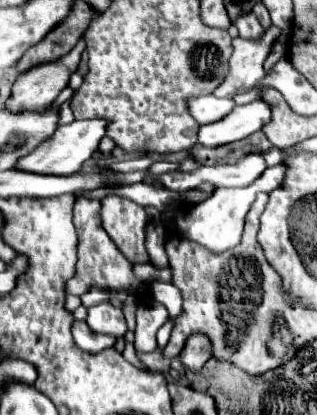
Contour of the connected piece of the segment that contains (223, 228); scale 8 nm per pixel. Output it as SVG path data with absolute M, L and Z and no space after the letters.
M279 162L277 166L267 168L259 180L255 180L251 186L247 188L217 188L215 194L211 198L207 198L205 202L197 204L197 206L181 206L177 210L169 210L161 214L161 220L177 230L179 234L185 234L189 240L195 240L197 244L207 246L211 252L225 252L231 250L239 244L241 234L243 234L243 222L245 222L245 214L249 212L253 198L257 192L271 192L275 188L279 188L283 184L283 176L287 172L287 164Z

